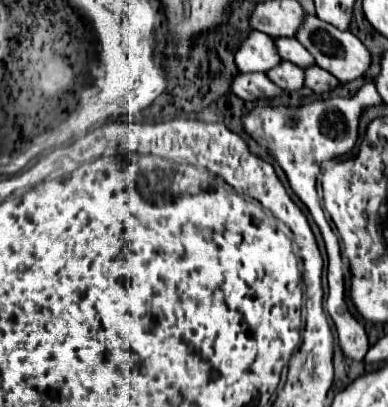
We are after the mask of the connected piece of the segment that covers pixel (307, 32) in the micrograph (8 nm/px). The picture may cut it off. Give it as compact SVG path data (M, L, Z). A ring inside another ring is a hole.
M317 16L305 18L305 24L301 26L297 40L313 54L319 68L331 72L343 84L361 78L371 66L371 54L369 54L367 46L357 36L353 36L351 32L341 32L341 30L333 28L331 24L325 24L323 20L319 20Z

